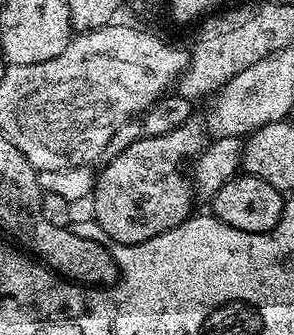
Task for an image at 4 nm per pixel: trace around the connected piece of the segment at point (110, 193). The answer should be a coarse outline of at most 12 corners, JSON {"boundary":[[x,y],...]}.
{"boundary":[[187,124],[138,138],[98,170],[92,218],[110,242],[152,240],[191,217],[178,162],[197,159]]}

